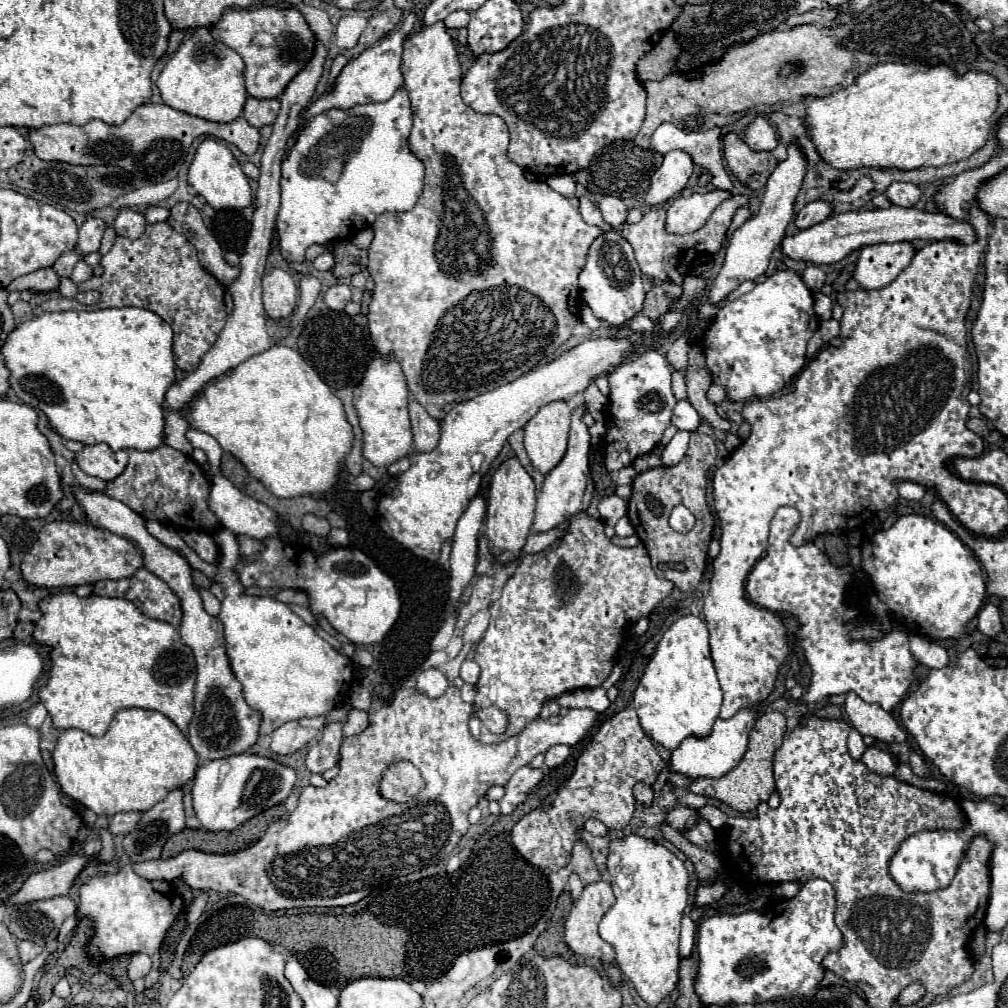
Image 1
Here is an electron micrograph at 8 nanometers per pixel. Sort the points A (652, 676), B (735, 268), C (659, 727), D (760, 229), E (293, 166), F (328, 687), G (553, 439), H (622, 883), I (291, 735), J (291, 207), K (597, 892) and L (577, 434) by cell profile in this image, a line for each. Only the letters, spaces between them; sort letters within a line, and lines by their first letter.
A C
B D
E J
F
G
H
I
K
L

